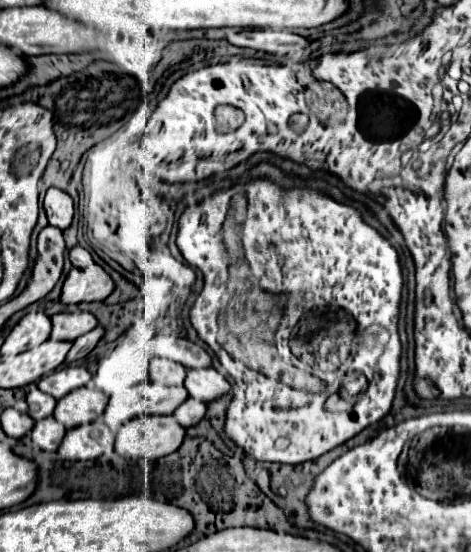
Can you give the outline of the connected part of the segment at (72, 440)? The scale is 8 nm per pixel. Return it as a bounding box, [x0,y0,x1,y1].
[58,421,114,461]

